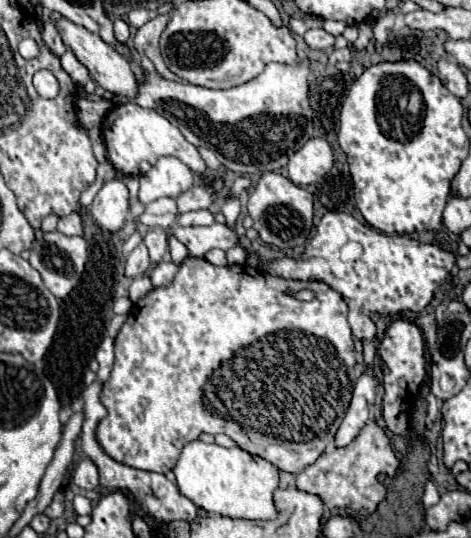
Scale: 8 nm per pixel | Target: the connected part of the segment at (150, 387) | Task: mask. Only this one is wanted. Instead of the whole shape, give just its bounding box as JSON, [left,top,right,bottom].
[96,258,354,474]

